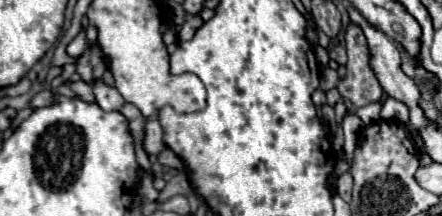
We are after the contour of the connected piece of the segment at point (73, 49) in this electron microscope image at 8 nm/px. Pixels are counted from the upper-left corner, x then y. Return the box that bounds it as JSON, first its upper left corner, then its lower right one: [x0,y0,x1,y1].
[66,31,86,57]

